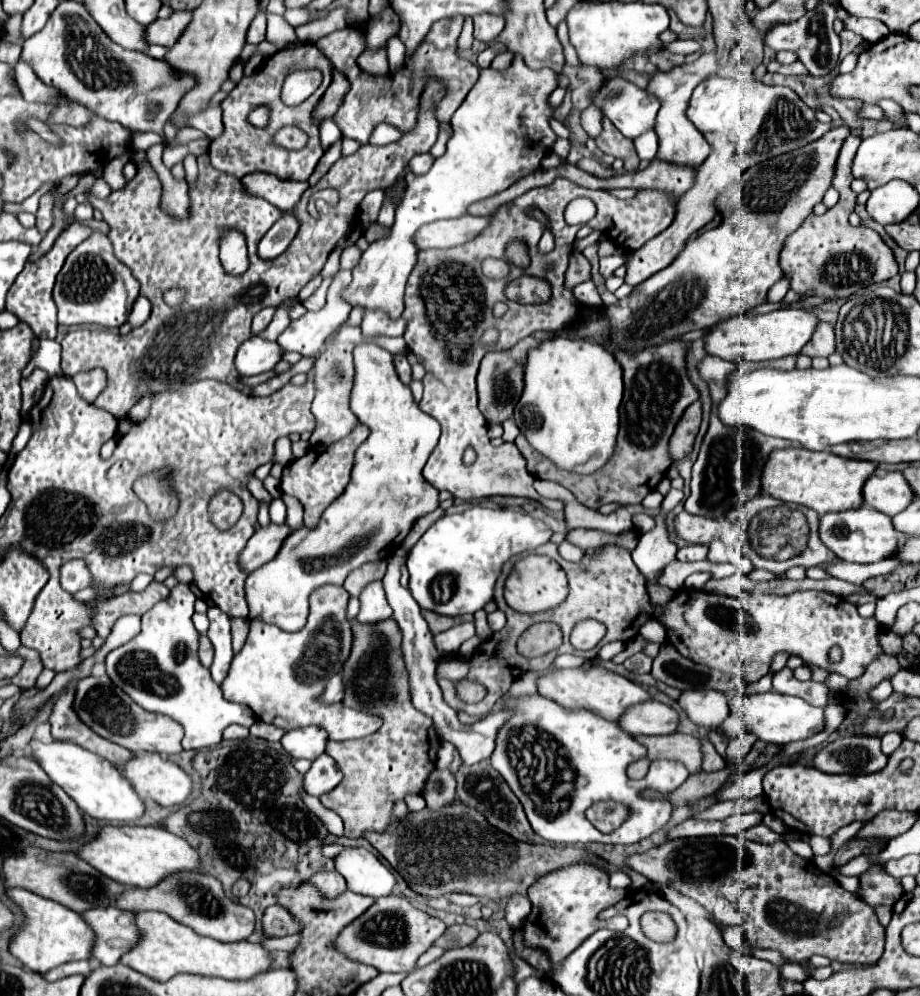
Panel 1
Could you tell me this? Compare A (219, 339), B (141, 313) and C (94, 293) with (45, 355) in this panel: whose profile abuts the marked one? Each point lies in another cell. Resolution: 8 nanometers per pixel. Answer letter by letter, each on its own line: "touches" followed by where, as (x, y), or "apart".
A: touches (60, 356)
B: apart
C: apart

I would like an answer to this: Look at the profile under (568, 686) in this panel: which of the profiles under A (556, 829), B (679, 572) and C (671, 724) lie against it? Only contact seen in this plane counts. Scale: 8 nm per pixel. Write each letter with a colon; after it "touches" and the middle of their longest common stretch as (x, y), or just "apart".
A: touches (577, 708)
B: apart
C: touches (634, 705)

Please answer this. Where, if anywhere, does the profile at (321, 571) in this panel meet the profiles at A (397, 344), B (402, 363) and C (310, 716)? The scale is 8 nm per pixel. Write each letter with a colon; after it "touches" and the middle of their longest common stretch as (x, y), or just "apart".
A: touches (381, 346)
B: touches (397, 372)
C: touches (307, 615)

